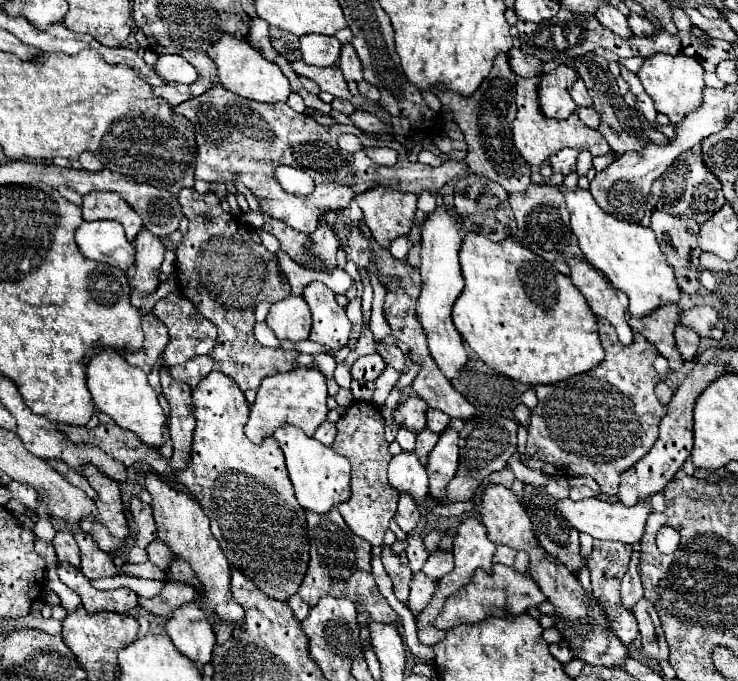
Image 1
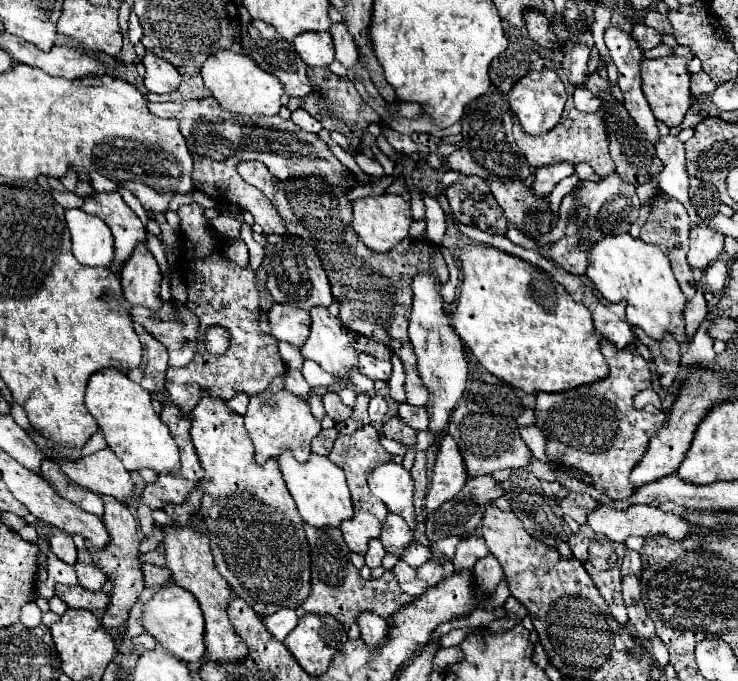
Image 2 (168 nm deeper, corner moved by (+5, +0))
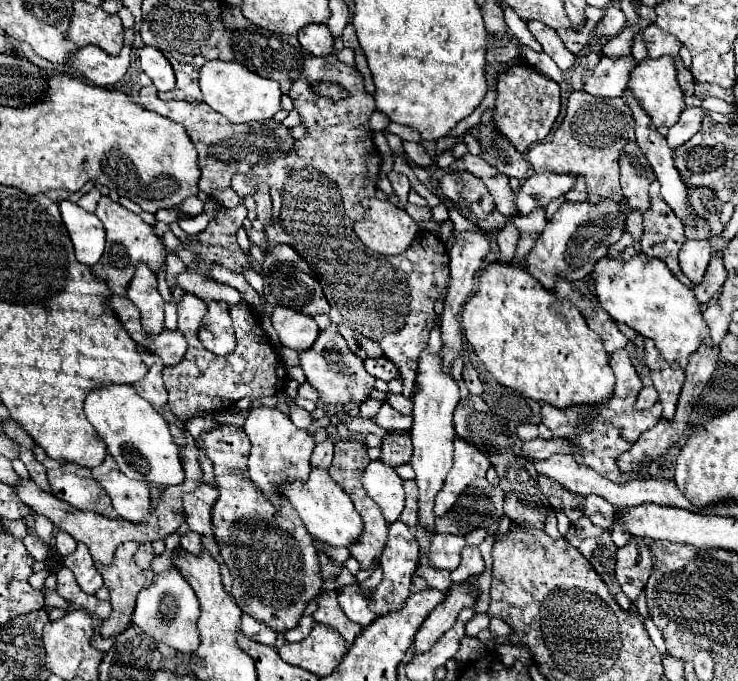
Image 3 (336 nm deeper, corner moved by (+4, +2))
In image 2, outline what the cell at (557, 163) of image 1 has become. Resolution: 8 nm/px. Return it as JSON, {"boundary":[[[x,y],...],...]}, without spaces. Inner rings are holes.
{"boundary":[[[557,163],[557,165],[549,165],[549,167],[539,167],[535,171],[535,181],[531,185],[533,195],[547,197],[561,179],[571,177],[571,175],[573,175],[573,165],[569,165],[569,163]]]}

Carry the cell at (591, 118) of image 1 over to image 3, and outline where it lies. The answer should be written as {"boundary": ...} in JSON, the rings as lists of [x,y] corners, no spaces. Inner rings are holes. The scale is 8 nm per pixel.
{"boundary":[[[632,55],[620,59],[602,57],[592,75],[586,79],[584,91],[594,97],[620,97],[634,67],[636,61]]]}

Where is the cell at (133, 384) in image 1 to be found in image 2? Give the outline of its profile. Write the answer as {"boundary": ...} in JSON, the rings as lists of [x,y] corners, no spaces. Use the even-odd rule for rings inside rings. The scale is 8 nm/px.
{"boundary":[[[103,369],[91,375],[85,391],[85,407],[95,417],[107,445],[123,461],[125,469],[153,469],[155,473],[177,473],[181,469],[179,449],[169,435],[167,425],[151,407],[151,395],[137,383],[133,383],[125,373],[117,369]]]}

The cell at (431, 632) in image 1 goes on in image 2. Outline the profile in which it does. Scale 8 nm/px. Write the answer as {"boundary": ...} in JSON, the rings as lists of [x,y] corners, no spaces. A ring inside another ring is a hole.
{"boundary":[[[305,525],[305,533],[307,533],[309,547],[311,547],[311,583],[313,583],[309,599],[301,605],[301,609],[305,613],[333,615],[345,627],[349,639],[357,639],[359,627],[357,627],[355,619],[361,611],[373,611],[389,621],[395,611],[399,611],[409,601],[415,601],[415,597],[407,595],[399,587],[397,577],[391,571],[385,573],[377,581],[363,579],[359,575],[359,569],[349,559],[351,551],[345,545],[339,529],[317,529],[317,527]]]}

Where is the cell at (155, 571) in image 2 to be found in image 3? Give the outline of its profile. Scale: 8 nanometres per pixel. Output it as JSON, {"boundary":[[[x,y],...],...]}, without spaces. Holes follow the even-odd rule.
{"boundary":[[[142,543],[140,549],[138,549],[138,553],[134,555],[136,563],[138,563],[142,569],[150,569],[154,557],[156,557],[156,553],[154,553],[154,549],[152,549],[152,543]]]}

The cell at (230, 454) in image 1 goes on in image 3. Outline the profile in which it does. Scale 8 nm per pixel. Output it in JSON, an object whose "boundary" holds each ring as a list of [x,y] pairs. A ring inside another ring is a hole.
{"boundary":[[[218,425],[200,437],[216,473],[216,489],[220,495],[212,507],[212,525],[224,563],[234,579],[232,597],[238,607],[254,619],[274,625],[278,631],[292,629],[304,615],[308,601],[314,599],[322,587],[314,541],[284,495],[278,497],[280,507],[276,507],[246,477],[250,441],[242,427]]]}

